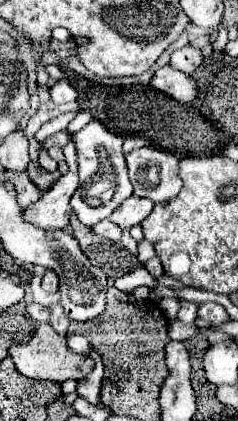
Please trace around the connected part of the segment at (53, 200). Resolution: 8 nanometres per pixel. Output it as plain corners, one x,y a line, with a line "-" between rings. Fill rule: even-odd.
70,140
64,148
64,156
68,160
70,170
60,176
60,180
42,194
42,198
24,212
24,219
32,226
40,226
42,230
62,230
68,226
72,208
70,198
78,188
78,156
74,150
74,142

